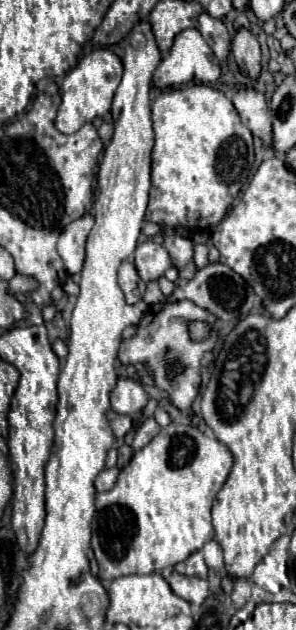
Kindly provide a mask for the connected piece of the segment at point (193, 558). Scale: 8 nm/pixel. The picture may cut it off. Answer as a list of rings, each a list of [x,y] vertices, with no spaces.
[[[202,551],[192,553],[186,561],[178,563],[174,569],[176,569],[178,573],[182,573],[182,575],[188,575],[188,577],[200,577],[200,579],[206,579],[206,577],[208,577],[208,565],[206,565],[206,561],[204,561]]]

